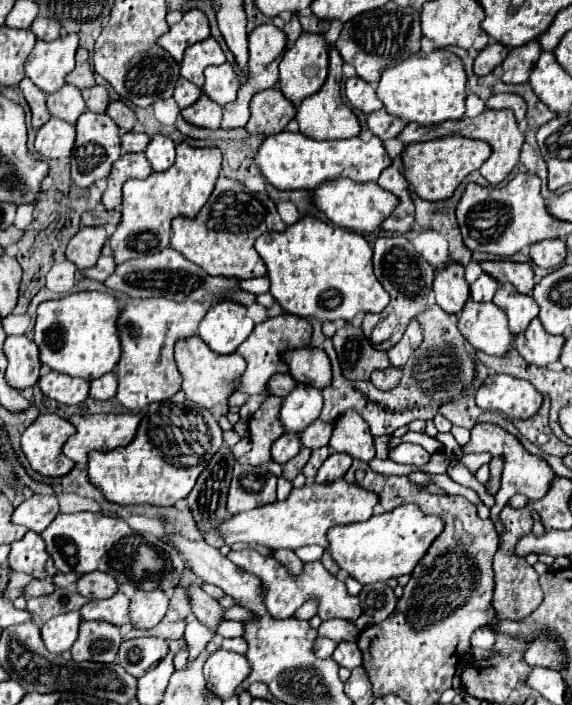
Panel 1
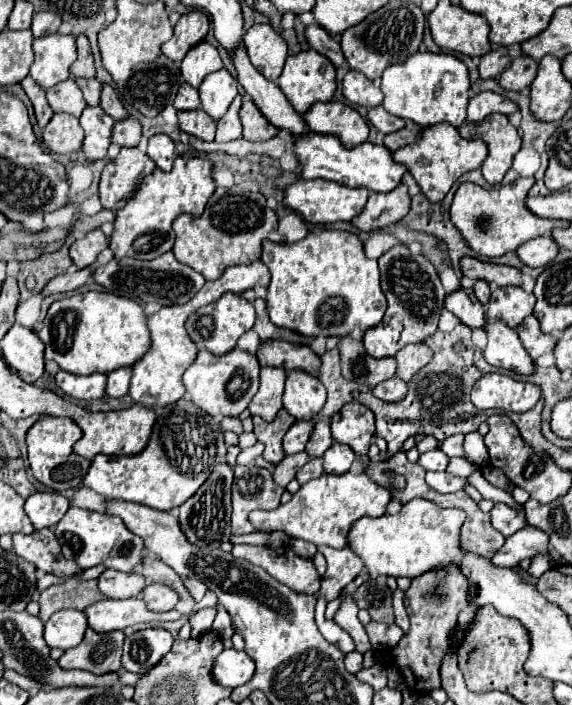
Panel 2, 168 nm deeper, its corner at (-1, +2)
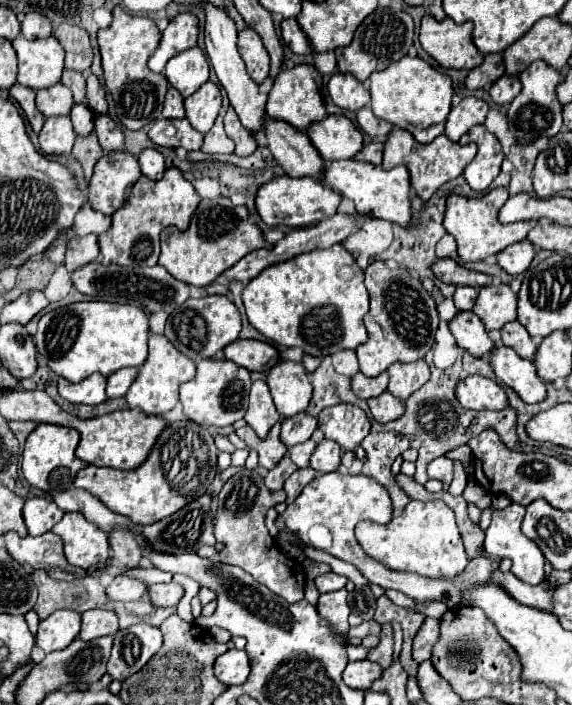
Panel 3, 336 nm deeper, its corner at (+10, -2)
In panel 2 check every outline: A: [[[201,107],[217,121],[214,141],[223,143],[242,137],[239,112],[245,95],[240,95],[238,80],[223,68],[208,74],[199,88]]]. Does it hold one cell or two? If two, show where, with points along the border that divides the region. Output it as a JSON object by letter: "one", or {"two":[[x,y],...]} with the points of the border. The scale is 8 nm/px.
{"A":{"two":[[239,95],[231,102],[224,114],[215,120]]}}

